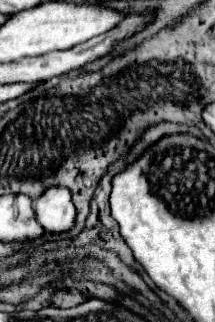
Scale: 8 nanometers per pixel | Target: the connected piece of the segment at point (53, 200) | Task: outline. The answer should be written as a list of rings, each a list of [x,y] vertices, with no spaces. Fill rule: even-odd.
[[[48,189],[44,197],[36,201],[36,221],[48,233],[66,233],[74,227],[76,209],[72,205],[68,189]]]

